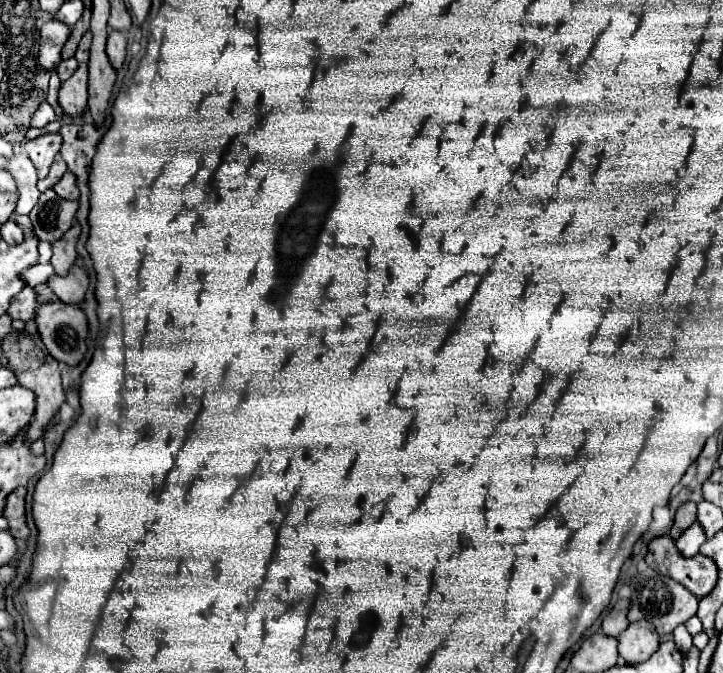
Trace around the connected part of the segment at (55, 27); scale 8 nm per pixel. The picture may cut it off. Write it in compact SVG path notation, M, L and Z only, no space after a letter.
M49 21L41 27L41 47L39 47L39 65L47 71L55 69L61 61L61 49L69 37L69 27L61 21Z

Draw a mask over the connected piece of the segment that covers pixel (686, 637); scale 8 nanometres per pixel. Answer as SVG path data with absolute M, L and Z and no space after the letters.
M679 625L677 629L673 632L674 642L677 645L677 649L681 651L681 653L687 653L689 649L691 649L691 635L689 635L689 631L685 629L685 625Z

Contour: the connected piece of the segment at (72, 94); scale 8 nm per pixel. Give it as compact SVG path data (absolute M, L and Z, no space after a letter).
M79 63L77 71L61 83L57 91L57 101L63 113L75 117L87 107L87 63Z

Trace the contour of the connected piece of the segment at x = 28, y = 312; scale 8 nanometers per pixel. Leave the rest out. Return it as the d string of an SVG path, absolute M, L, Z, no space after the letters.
M23 287L23 291L19 291L13 299L11 305L7 309L7 313L11 315L11 319L33 319L37 309L37 301L35 301L35 293L31 287Z

